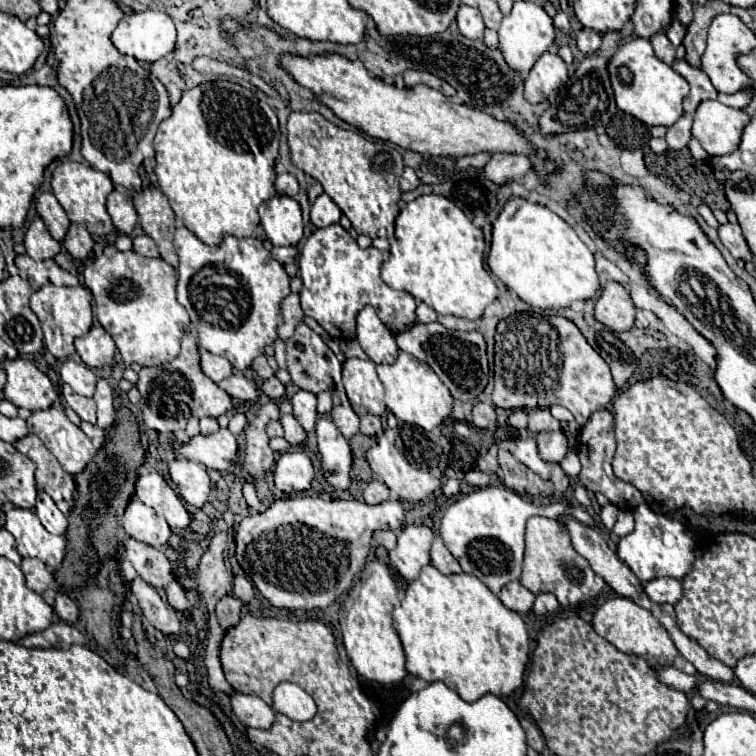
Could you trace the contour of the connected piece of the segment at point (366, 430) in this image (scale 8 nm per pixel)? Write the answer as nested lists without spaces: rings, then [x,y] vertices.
[[[363,415],[363,417],[361,417],[359,433],[373,437],[373,435],[377,435],[379,431],[381,431],[381,419],[379,419],[379,417],[375,417],[375,415]]]

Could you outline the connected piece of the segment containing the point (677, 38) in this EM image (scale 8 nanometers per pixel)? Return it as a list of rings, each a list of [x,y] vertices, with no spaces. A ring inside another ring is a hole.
[[[673,20],[671,27],[667,29],[667,37],[669,37],[669,41],[671,41],[675,47],[678,47],[682,44],[685,34],[686,27],[676,20]]]

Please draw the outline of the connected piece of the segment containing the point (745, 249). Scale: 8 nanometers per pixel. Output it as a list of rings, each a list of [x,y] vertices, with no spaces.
[[[721,225],[719,227],[719,237],[721,237],[721,243],[731,251],[731,255],[735,259],[743,259],[743,261],[751,261],[753,255],[749,251],[749,245],[741,233],[741,227],[739,225]]]

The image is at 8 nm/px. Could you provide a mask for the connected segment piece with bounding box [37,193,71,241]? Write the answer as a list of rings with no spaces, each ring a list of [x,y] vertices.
[[[41,193],[39,199],[37,199],[37,213],[41,215],[41,219],[45,221],[49,233],[57,239],[57,241],[63,241],[71,221],[67,219],[63,207],[59,205],[59,201],[55,199],[53,193]]]

